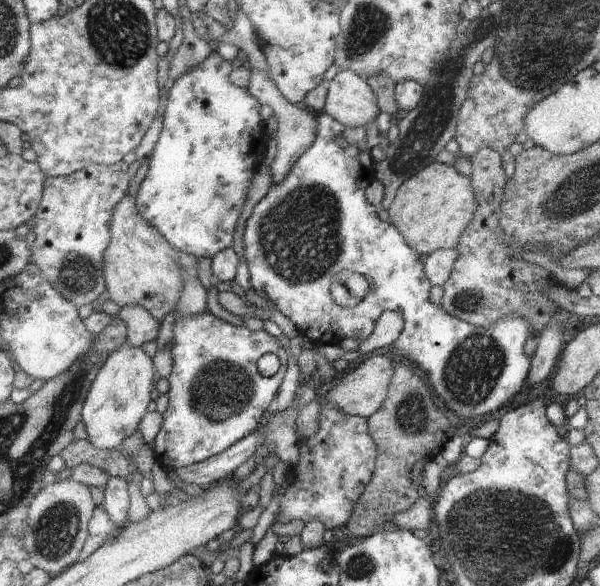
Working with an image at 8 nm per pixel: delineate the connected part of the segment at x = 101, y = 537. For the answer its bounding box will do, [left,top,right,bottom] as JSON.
[81,505,122,561]

